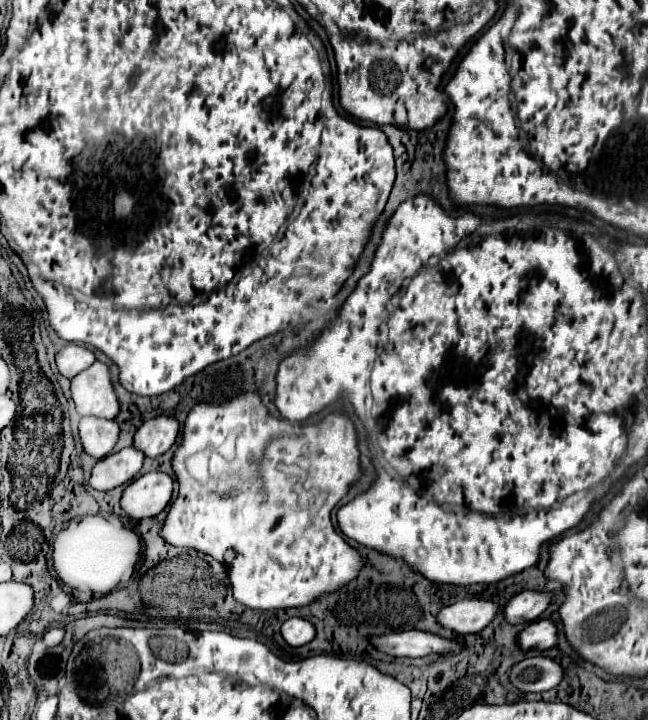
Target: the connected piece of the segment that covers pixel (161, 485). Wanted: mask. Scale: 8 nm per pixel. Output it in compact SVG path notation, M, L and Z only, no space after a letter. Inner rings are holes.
M149 472L133 480L121 498L121 508L135 520L157 516L165 510L173 496L173 476L165 472Z

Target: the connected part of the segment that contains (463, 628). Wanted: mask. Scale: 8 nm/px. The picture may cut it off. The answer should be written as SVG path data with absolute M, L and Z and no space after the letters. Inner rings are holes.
M461 600L445 606L439 612L439 624L459 634L481 632L499 612L499 604L493 600Z

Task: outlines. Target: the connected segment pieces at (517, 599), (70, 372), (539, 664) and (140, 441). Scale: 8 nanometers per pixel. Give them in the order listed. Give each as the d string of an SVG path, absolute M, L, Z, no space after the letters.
M525 590L517 596L513 596L505 604L505 620L509 624L527 624L537 620L553 602L551 592L537 592L537 590Z
M67 344L63 350L57 352L57 368L63 376L67 378L75 378L79 372L87 370L97 358L95 354L85 348L85 346L77 346L77 344Z
M547 656L525 658L513 666L511 680L523 692L547 692L563 680L563 666Z
M157 416L147 422L137 430L135 434L135 448L143 450L145 456L157 458L165 454L177 440L179 436L179 422L173 416Z

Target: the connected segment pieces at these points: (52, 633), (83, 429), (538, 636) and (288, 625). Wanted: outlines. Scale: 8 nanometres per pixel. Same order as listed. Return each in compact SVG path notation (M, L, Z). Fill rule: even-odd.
M51 628L51 630L47 630L43 634L43 642L47 646L57 646L57 644L63 642L63 636L65 636L65 630L63 628Z
M87 416L87 418L81 418L79 436L85 452L101 460L113 450L115 442L119 440L119 424L115 420Z
M539 620L529 624L517 638L523 650L549 650L557 646L557 626L553 620Z
M289 618L281 626L281 634L291 646L309 644L315 638L315 626L303 618Z

